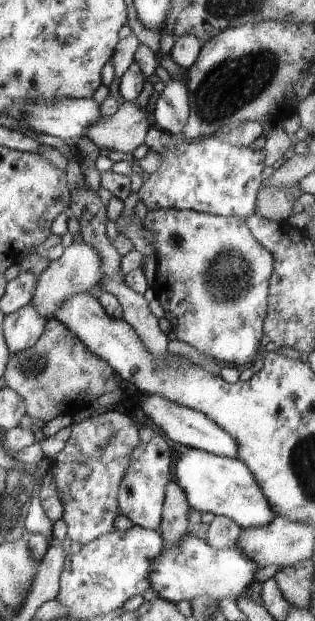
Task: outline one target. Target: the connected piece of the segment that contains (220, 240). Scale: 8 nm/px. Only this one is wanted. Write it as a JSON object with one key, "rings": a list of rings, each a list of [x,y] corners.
{"rings":[[[160,208],[149,210],[143,220],[142,225],[145,230],[152,233],[152,240],[156,248],[156,271],[152,289],[154,290],[166,316],[172,321],[172,330],[178,340],[183,340],[196,348],[199,353],[211,356],[211,359],[219,362],[227,362],[231,366],[245,366],[253,363],[253,358],[257,356],[259,350],[259,340],[265,334],[265,316],[269,310],[270,286],[269,278],[273,272],[273,255],[263,248],[260,242],[251,234],[250,227],[241,217],[224,217],[221,215],[212,215],[209,213],[198,213],[195,211],[184,211],[179,209]]]}

